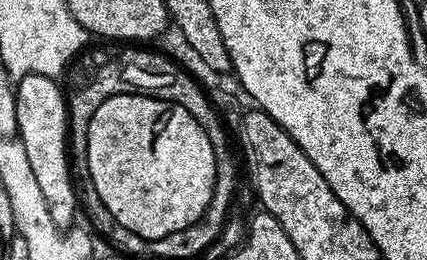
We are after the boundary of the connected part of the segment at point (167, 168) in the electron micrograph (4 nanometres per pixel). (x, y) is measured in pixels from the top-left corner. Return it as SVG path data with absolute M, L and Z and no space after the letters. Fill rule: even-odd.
M115 95L103 100L102 105L98 105L98 109L94 109L94 117L90 117L90 125L88 126L86 172L93 178L94 186L98 189L98 196L102 199L103 204L110 209L110 214L114 220L117 221L118 225L125 226L126 229L135 233L136 239L140 241L142 239L144 239L143 241L161 239L168 233L186 230L188 226L192 226L199 219L202 219L210 205L218 182L214 145L210 145L210 137L202 129L202 125L198 125L198 121L194 121L194 117L186 109L182 109L182 105L171 103L165 99L155 99L149 95Z

